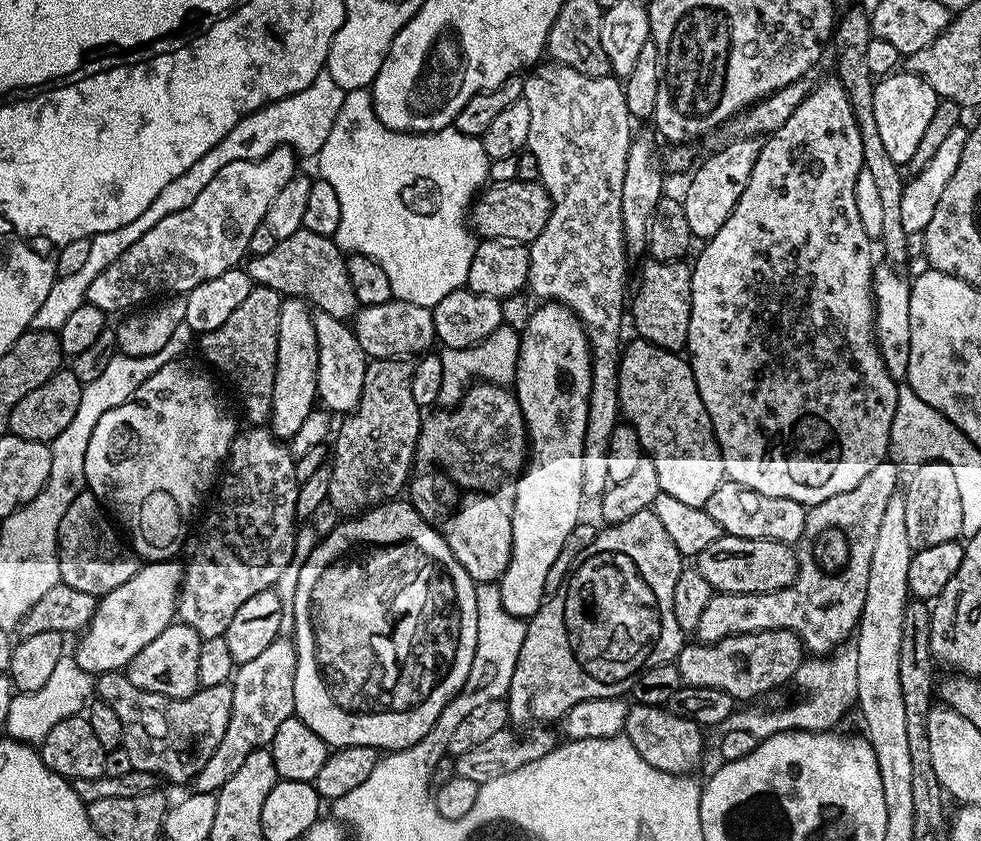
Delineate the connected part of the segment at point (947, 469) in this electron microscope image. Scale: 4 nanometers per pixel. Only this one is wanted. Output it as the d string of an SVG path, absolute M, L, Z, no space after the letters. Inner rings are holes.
M931 460L925 464L915 465L911 469L912 477L907 477L903 489L904 505L906 506L906 535L913 550L926 546L939 546L941 542L960 540L962 530L962 497L958 495L958 478L954 475L954 466L941 460Z

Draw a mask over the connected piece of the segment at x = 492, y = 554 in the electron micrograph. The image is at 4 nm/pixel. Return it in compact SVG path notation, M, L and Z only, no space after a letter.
M468 492L456 511L449 517L446 539L455 560L466 570L475 584L497 583L512 557L513 526L511 513L495 495Z

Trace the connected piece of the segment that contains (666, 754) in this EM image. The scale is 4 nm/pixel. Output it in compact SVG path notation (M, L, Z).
M633 703L626 714L623 735L627 736L634 750L650 762L650 766L672 776L683 776L693 771L691 768L699 762L704 752L704 736L700 732L703 732L701 725L669 712L667 707Z

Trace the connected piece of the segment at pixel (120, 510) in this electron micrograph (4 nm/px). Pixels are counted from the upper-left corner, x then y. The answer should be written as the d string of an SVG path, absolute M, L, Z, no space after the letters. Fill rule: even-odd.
M177 358L170 364L164 364L154 374L150 374L150 378L146 378L146 382L142 382L142 386L138 386L134 390L132 399L122 406L114 406L114 410L106 410L106 414L102 414L102 418L98 418L98 426L94 426L94 434L90 434L90 442L86 446L84 455L84 482L87 491L92 492L101 505L115 517L119 527L126 533L126 540L132 551L144 562L170 560L181 551L182 538L187 537L190 532L188 523L192 520L192 511L196 508L196 500L203 498L204 491L208 487L210 487L209 489L213 487L222 465L228 459L228 451L238 431L235 418L224 409L224 404L220 401L220 396L216 393L211 378L206 373L199 372L198 369L191 368L188 364L183 364L182 361L183 359Z

